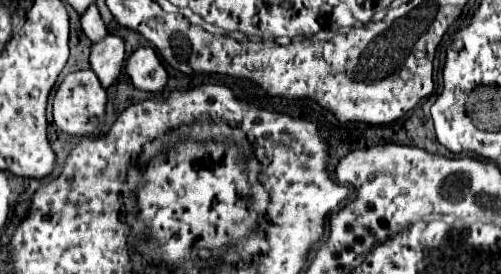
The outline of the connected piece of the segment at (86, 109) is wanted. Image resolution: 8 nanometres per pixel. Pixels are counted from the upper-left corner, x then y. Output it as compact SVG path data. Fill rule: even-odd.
M78 70L66 76L66 80L60 84L56 96L54 96L54 124L76 138L84 136L98 136L100 126L106 116L106 90L102 88L98 76L92 70Z

